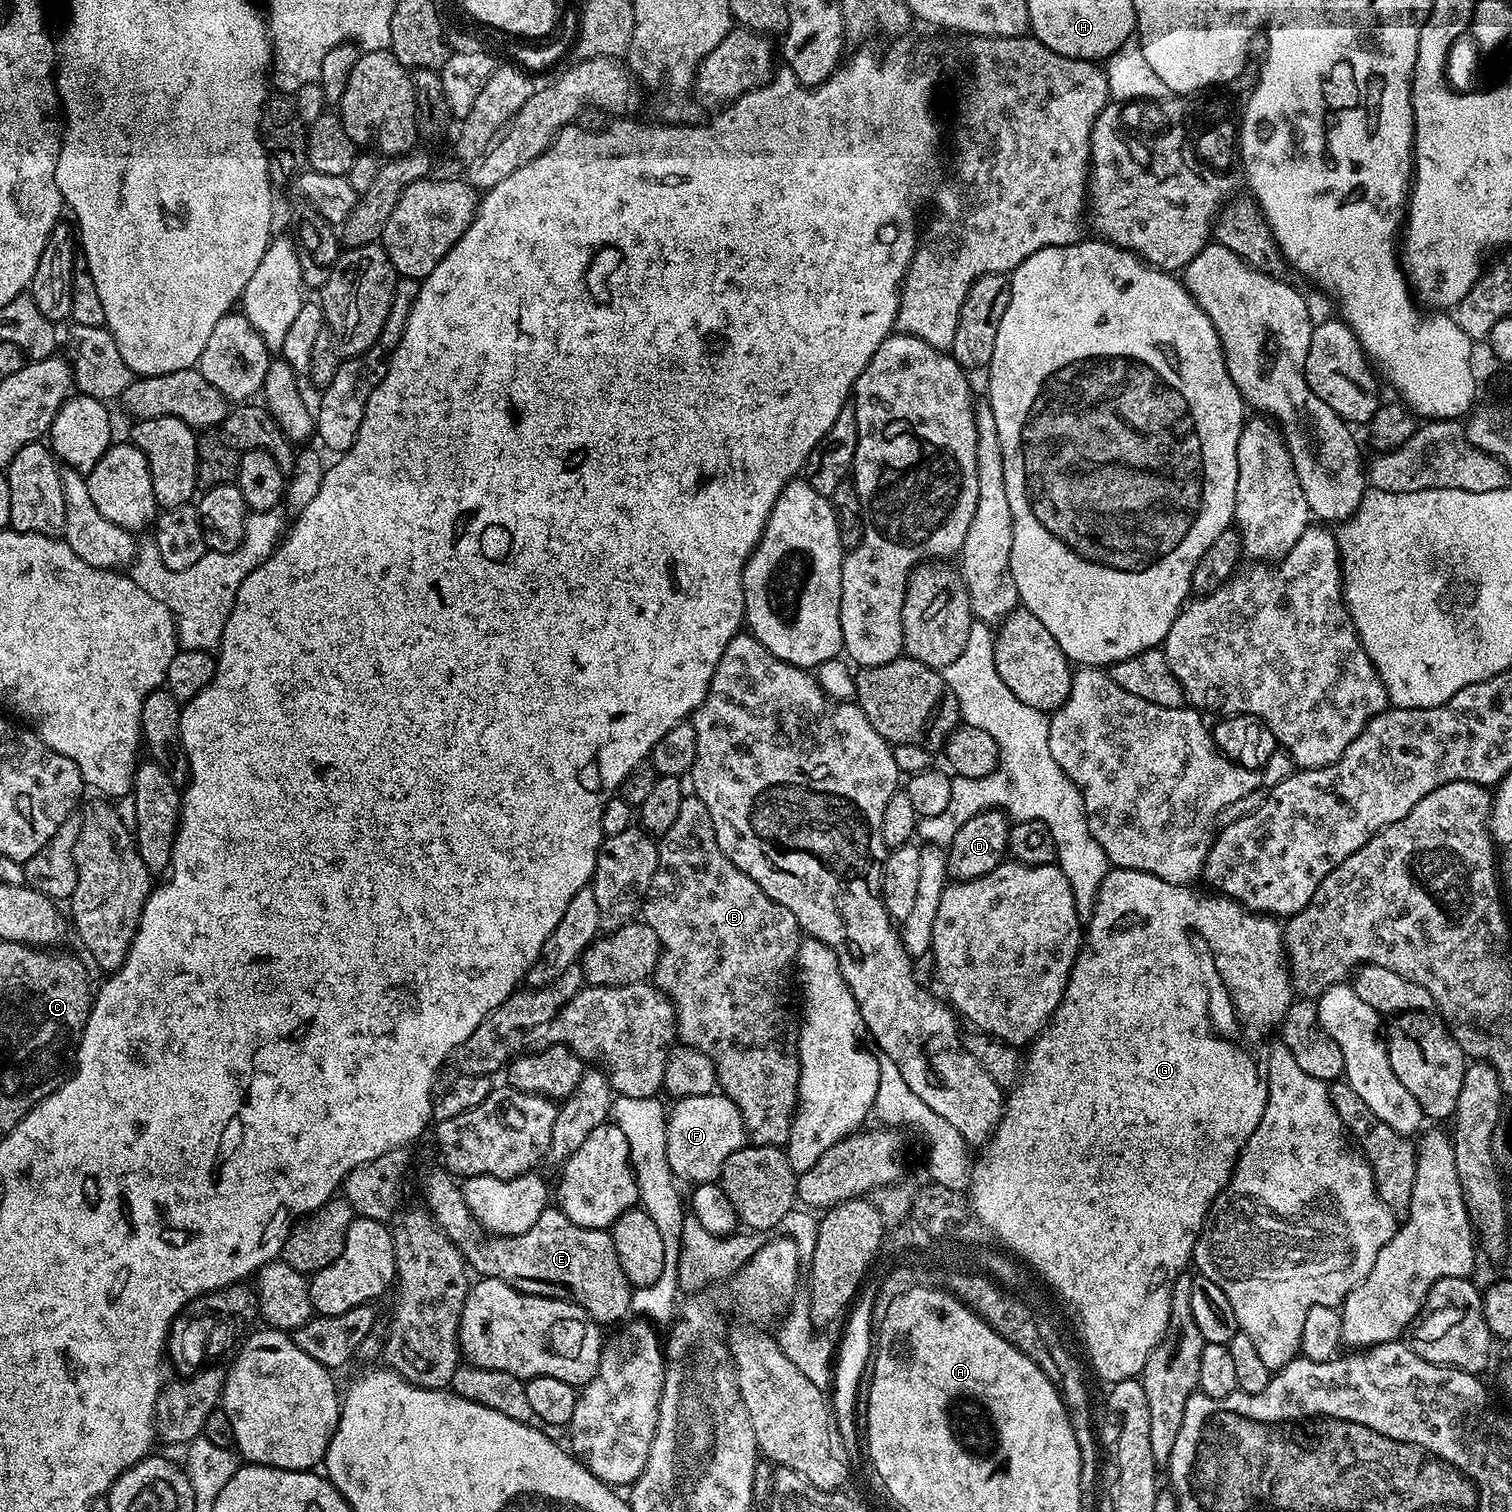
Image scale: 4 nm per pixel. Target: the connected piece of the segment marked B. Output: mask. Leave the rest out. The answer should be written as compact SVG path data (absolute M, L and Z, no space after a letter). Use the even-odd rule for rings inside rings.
M694 794L685 795L681 808L678 809L678 822L666 830L664 836L659 837L658 847L660 850L660 865L656 867L656 873L652 876L652 884L648 888L648 894L644 897L642 905L642 920L651 926L654 934L658 934L660 942L660 960L656 964L654 973L655 987L659 988L676 1009L676 1034L681 1044L688 1044L692 1048L702 1050L714 1062L716 1067L716 1083L719 1091L729 1096L738 1106L742 1114L744 1131L750 1137L752 1144L770 1144L773 1146L787 1145L792 1129L792 1118L796 1115L796 1101L799 1100L800 1086L800 1025L798 1012L792 1009L792 988L794 992L794 965L796 963L796 951L800 948L802 929L799 922L774 898L770 898L718 846L718 838L714 834L714 822L710 822L710 810L706 810L706 802L702 802Z

